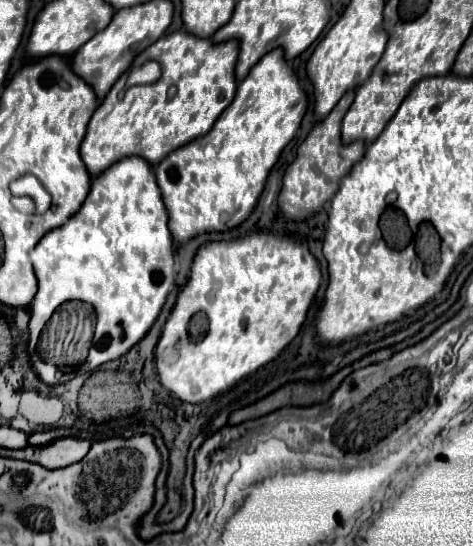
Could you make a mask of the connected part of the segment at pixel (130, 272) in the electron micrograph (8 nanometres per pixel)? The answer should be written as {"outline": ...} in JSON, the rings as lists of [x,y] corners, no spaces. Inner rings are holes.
{"outline":[[[129,156],[127,160],[119,160],[119,164],[115,164],[115,168],[109,168],[107,172],[103,172],[103,176],[93,180],[91,192],[89,192],[87,200],[83,202],[81,210],[63,228],[55,228],[55,230],[47,232],[47,236],[43,236],[43,240],[39,240],[37,248],[31,250],[31,264],[33,264],[35,276],[37,276],[37,294],[29,308],[31,320],[29,320],[29,344],[27,344],[29,356],[31,356],[31,366],[39,380],[43,380],[45,384],[51,386],[61,380],[69,380],[69,378],[63,378],[63,374],[67,370],[93,372],[97,366],[127,354],[149,332],[151,324],[159,316],[159,312],[165,304],[165,298],[173,286],[175,246],[173,246],[167,222],[169,222],[169,216],[165,212],[165,204],[161,200],[161,192],[155,182],[153,168],[143,164],[143,160],[139,160],[137,156]],[[69,300],[79,300],[79,302],[91,304],[95,310],[95,316],[97,316],[95,338],[93,338],[93,346],[89,350],[89,358],[79,368],[41,366],[41,362],[37,362],[35,352],[33,352],[37,338],[39,338],[39,330],[43,330],[47,318],[51,318],[51,314],[57,310],[57,306],[63,302],[69,302]]]}

